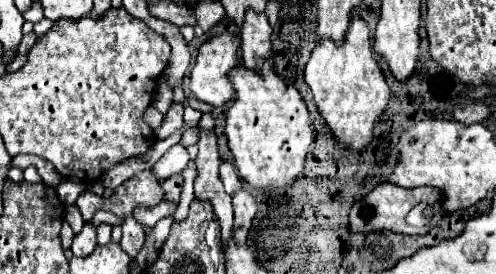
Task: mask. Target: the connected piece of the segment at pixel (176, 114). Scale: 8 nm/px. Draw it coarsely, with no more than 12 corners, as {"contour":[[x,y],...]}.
{"contour":[[172,103],[164,123],[154,131],[166,139],[184,129],[184,105]]}

